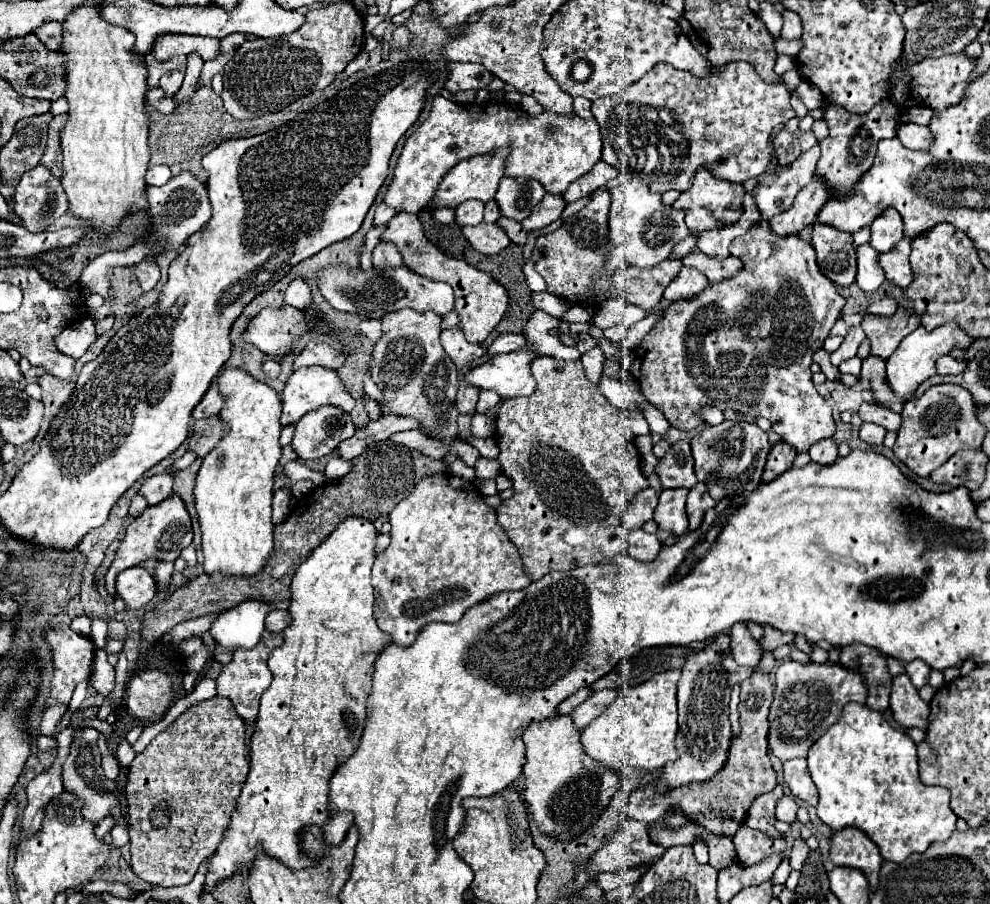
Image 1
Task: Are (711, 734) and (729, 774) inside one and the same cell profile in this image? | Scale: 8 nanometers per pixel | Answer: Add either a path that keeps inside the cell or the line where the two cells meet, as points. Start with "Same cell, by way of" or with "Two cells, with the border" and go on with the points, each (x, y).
Two cells, with the border (676, 788), (692, 784), (693, 782), (713, 779), (713, 776), (716, 776), (725, 765), (725, 762), (728, 761), (728, 751), (732, 737)

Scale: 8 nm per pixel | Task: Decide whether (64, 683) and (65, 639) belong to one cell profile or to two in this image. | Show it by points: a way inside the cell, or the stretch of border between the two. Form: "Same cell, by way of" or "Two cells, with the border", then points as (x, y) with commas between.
Same cell, by way of (62, 661)

